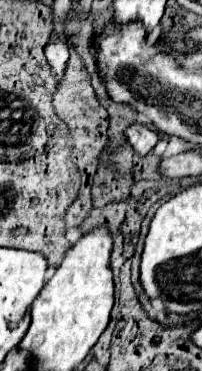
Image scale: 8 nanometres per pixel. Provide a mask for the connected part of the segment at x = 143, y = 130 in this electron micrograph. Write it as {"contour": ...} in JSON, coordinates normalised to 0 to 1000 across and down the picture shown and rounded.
{"contour":[[[703,332],[644,337],[644,342],[624,348],[624,369],[634,369],[644,391],[663,396],[663,407],[673,407],[693,423],[733,418],[733,412],[762,402],[762,391],[782,385],[782,364],[772,364],[762,353],[743,353],[733,342],[713,342]]]}

